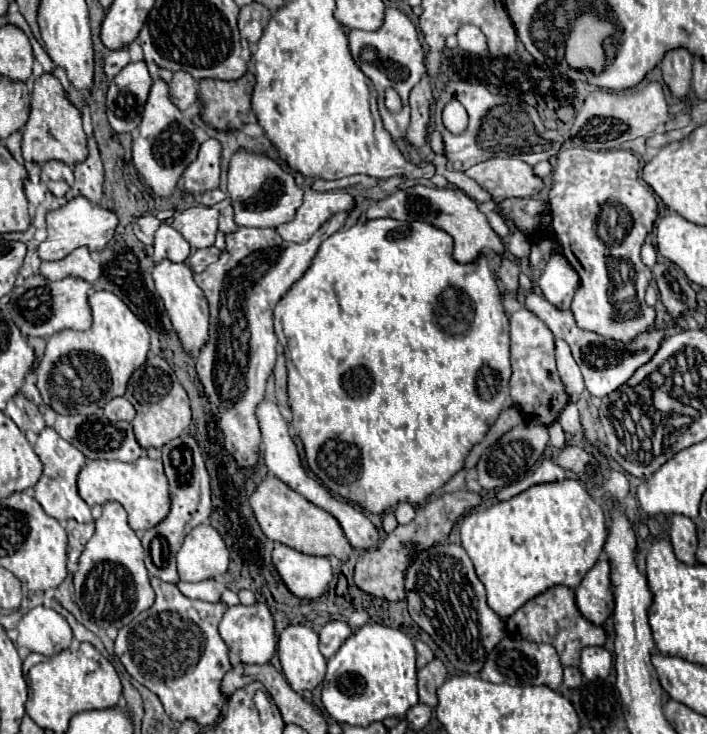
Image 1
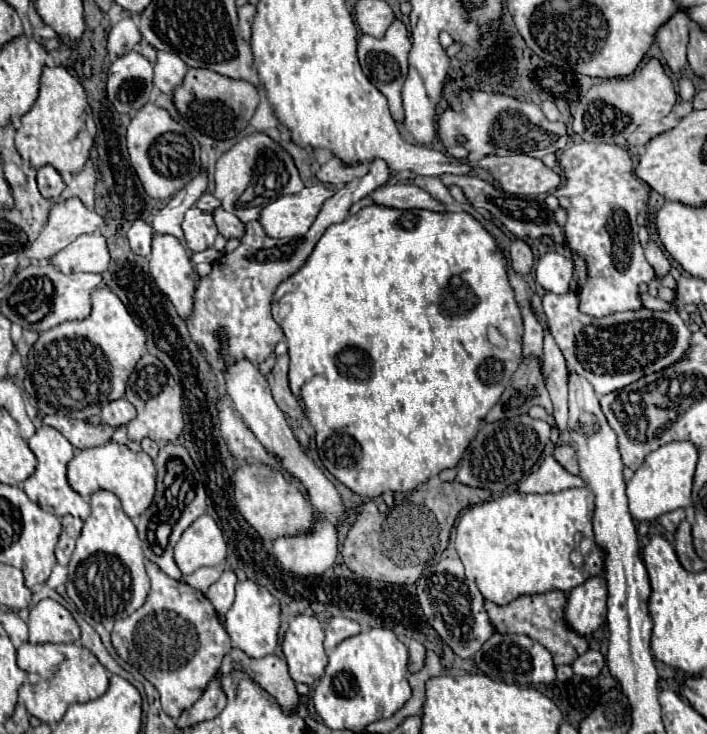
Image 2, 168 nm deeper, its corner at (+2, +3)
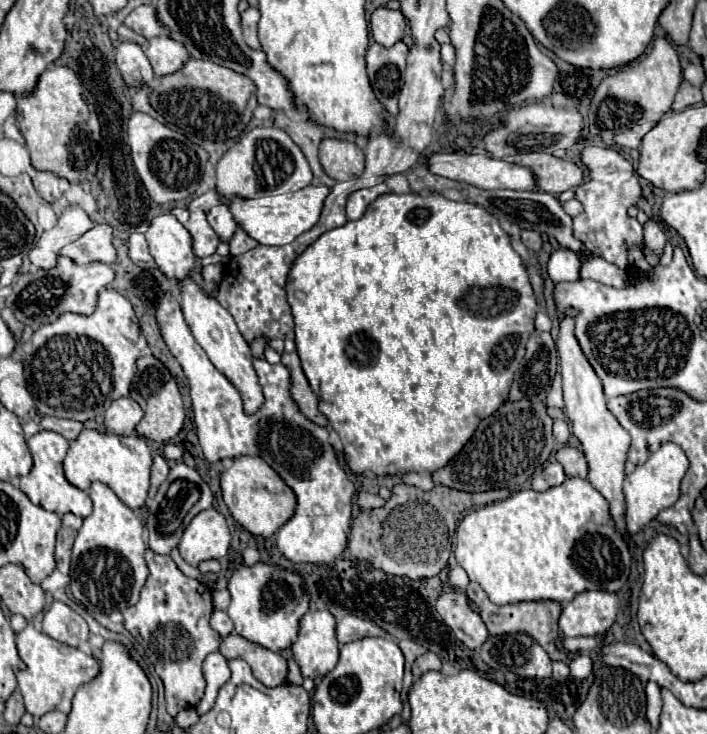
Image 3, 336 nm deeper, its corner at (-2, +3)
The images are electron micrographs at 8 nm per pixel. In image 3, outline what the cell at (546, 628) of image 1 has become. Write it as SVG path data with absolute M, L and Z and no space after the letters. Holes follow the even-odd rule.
M470 583L466 589L466 595L478 605L480 617L484 619L484 625L488 627L490 635L504 635L504 633L526 633L532 639L536 639L544 651L548 651L552 661L564 661L570 663L570 655L560 647L560 633L558 633L558 617L562 611L562 605L556 601L520 601L510 605L494 605L482 587L478 583Z

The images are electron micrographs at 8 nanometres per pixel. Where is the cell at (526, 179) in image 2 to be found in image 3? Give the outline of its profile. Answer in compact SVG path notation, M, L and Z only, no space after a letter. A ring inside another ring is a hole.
M522 153L508 161L528 167L534 173L540 191L558 195L566 189L574 189L582 183L582 169L570 161L556 159L546 153Z

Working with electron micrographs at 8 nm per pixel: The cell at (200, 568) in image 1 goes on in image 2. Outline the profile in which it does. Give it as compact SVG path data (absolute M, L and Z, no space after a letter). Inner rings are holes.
M210 515L198 517L174 547L174 559L180 571L190 575L204 565L220 565L226 559L226 543L220 527Z

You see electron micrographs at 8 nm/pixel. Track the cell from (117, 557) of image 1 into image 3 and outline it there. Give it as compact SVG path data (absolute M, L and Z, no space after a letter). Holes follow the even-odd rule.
M92 483L90 497L94 501L94 511L84 519L74 541L70 589L74 599L78 599L88 613L122 613L138 603L140 591L148 579L148 565L144 563L146 543L142 539L144 525L108 485Z

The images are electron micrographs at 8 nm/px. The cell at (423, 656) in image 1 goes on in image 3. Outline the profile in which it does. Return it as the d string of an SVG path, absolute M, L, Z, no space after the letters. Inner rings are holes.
M424 653L424 655L420 655L420 657L414 661L412 673L414 673L414 677L418 679L420 675L424 675L424 673L428 673L428 671L440 671L440 667L442 667L442 663L440 663L438 655L434 655L434 653Z

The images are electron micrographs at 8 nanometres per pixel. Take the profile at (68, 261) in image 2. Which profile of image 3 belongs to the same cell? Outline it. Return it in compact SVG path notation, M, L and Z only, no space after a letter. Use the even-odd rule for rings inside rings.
M104 223L96 225L94 229L86 231L80 239L66 245L60 255L66 255L80 265L88 265L94 261L112 265L116 261L116 249L112 245L112 227Z

